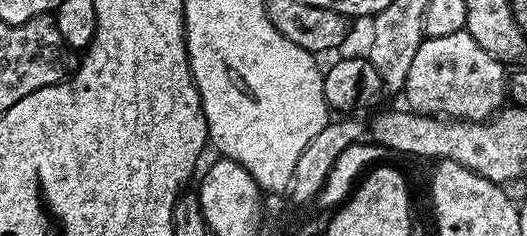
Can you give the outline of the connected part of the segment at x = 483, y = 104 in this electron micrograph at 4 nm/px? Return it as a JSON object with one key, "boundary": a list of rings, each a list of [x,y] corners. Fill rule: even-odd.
{"boundary":[[[467,30],[450,33],[446,37],[425,37],[414,53],[414,62],[410,64],[410,73],[406,73],[406,85],[402,92],[408,98],[407,106],[417,115],[434,115],[450,119],[463,119],[470,123],[482,123],[492,118],[505,106],[508,94],[508,75],[505,64],[486,53]]]}

